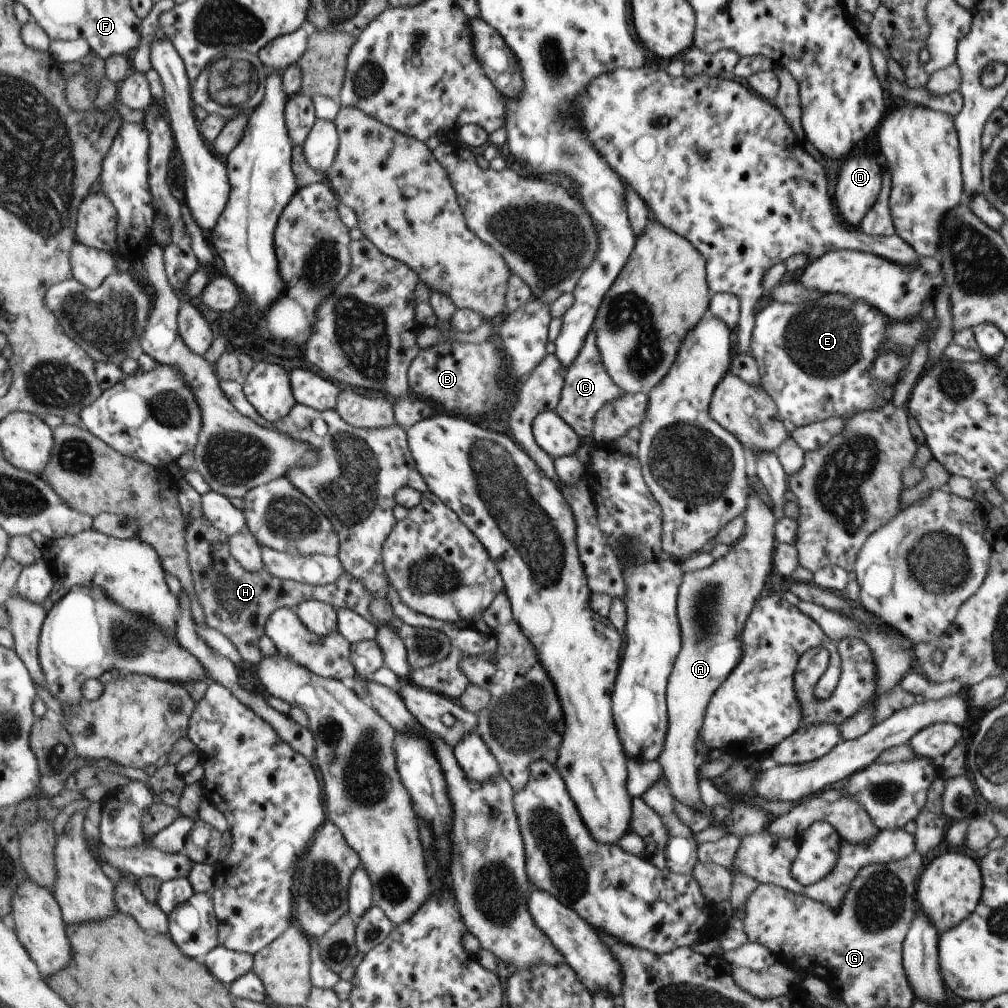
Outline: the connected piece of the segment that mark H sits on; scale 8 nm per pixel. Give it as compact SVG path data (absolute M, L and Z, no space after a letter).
M204 516L196 517L186 530L188 562L195 576L196 598L204 609L205 623L216 628L235 646L241 658L252 666L256 666L262 658L258 640L264 636L266 620L276 612L277 607L296 606L304 601L324 601L336 609L350 609L368 619L380 628L380 620L374 620L369 612L369 603L374 596L368 592L358 578L348 572L342 573L336 582L326 585L308 585L294 581L281 581L270 574L264 566L258 572L244 570L243 566L231 554L230 538L220 532L210 520Z

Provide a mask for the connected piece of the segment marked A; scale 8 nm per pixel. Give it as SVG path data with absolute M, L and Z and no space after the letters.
M750 492L743 517L746 521L744 536L734 543L725 557L715 560L710 567L684 572L678 591L682 646L668 679L668 734L658 762L673 798L690 808L700 808L695 741L704 722L706 706L712 694L736 668L742 654L741 636L746 619L760 598L767 577L775 575L772 561L776 512Z

